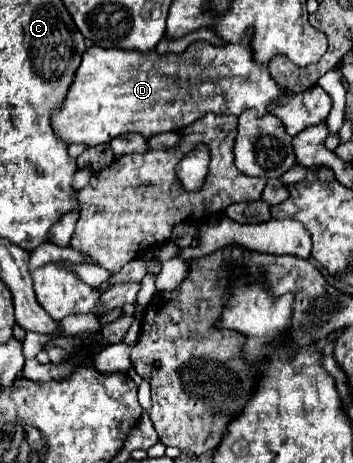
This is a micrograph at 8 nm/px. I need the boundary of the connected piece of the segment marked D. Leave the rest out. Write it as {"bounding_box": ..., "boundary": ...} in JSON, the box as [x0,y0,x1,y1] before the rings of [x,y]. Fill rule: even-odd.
{"bounding_box":[52,33,284,147],"boundary":[[[248,33],[242,43],[228,43],[222,47],[210,45],[208,41],[194,41],[180,55],[166,53],[158,55],[156,51],[140,53],[140,51],[124,51],[124,49],[102,49],[88,47],[82,55],[82,63],[74,75],[72,87],[62,99],[60,107],[52,113],[52,129],[54,135],[68,145],[84,143],[86,147],[110,143],[118,135],[140,133],[146,139],[166,133],[180,131],[194,123],[196,119],[216,113],[216,115],[240,115],[246,109],[256,109],[258,115],[266,115],[266,107],[270,101],[278,99],[284,89],[276,85],[268,73],[268,67],[258,67],[252,61],[252,51],[248,47]]]}

